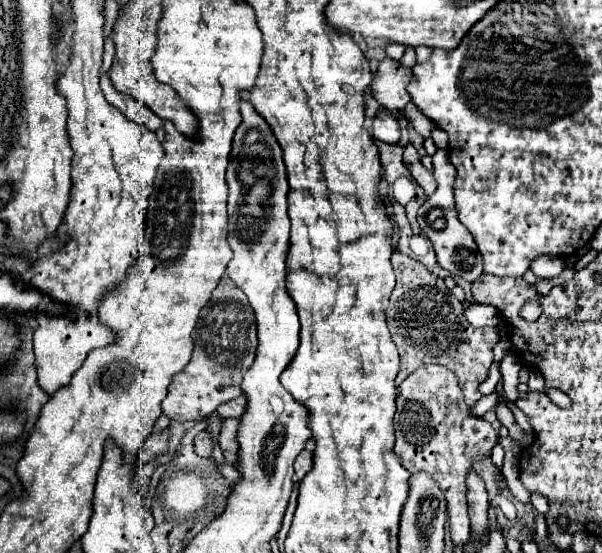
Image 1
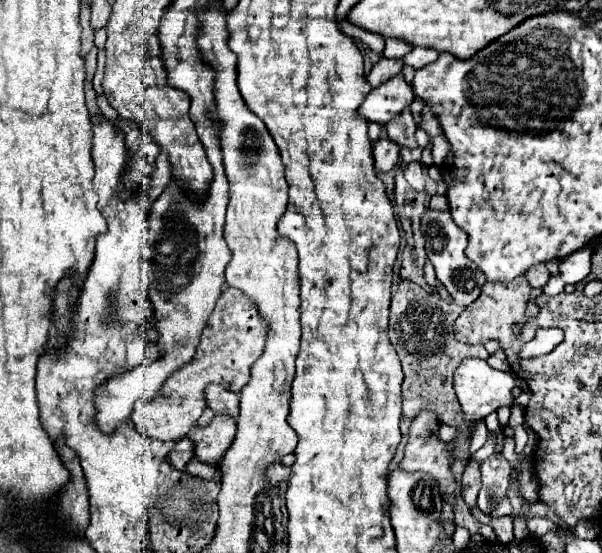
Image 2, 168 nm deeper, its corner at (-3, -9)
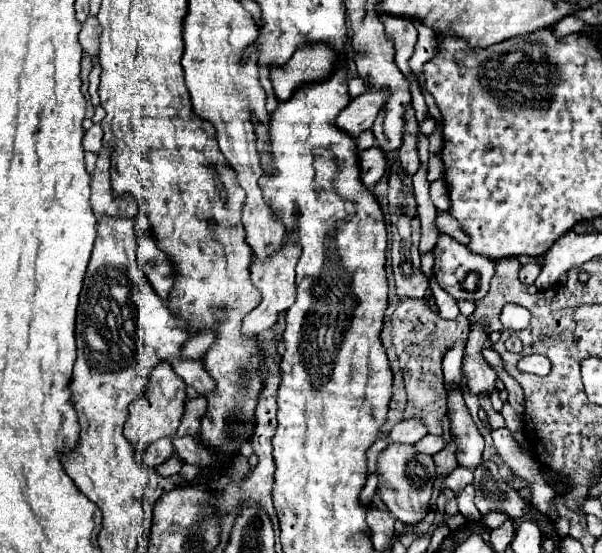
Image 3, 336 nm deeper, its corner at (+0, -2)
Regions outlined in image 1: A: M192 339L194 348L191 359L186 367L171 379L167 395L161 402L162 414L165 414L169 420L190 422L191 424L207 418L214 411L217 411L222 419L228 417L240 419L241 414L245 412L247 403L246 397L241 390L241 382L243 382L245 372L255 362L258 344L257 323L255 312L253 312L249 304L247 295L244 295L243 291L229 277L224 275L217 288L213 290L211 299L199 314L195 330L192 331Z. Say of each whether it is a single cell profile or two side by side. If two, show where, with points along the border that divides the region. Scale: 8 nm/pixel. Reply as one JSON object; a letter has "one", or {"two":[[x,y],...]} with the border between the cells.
{"A":{"two":[[242,394],[223,402],[216,410]]}}

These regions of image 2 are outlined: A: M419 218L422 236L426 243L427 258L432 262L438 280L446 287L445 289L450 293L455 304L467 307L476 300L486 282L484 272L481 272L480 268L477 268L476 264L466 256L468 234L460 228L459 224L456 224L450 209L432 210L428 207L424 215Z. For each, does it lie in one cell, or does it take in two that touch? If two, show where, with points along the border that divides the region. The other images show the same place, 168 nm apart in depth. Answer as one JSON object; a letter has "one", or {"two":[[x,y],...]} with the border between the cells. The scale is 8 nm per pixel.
{"A":"one"}

